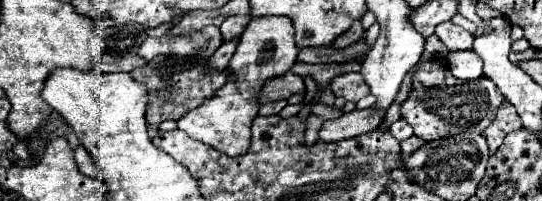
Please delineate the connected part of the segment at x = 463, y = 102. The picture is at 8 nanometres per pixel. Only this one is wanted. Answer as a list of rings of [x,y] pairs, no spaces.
[[[429,59],[417,63],[411,93],[401,103],[401,117],[413,127],[417,137],[423,141],[435,141],[457,133],[483,133],[495,119],[501,103],[503,95],[491,79],[479,77],[473,81],[461,81],[451,75],[441,59]]]

